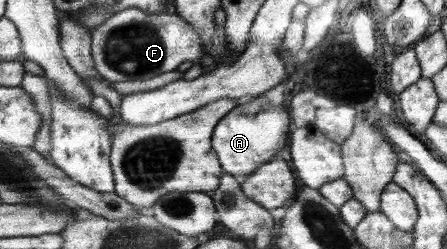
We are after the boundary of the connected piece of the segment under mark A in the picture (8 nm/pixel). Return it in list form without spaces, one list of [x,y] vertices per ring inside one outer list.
[[[266,98],[247,99],[243,105],[238,104],[233,111],[229,111],[225,120],[220,121],[221,128],[217,128],[217,136],[212,136],[212,147],[224,173],[240,179],[271,161],[287,144],[289,114],[281,105],[275,105]]]

